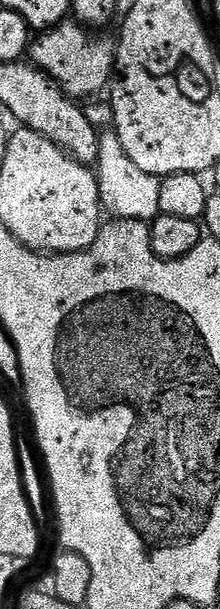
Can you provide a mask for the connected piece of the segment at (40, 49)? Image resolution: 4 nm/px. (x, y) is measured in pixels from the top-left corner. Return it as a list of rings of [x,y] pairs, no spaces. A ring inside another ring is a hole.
[[[65,21],[43,32],[30,51],[35,66],[77,101],[99,96],[99,91],[109,86],[114,75],[113,40],[95,39],[92,35],[95,34],[89,33],[81,24]]]

